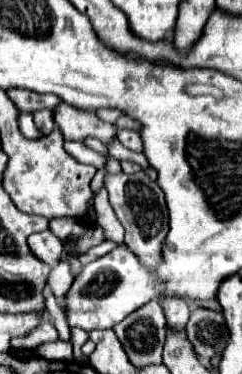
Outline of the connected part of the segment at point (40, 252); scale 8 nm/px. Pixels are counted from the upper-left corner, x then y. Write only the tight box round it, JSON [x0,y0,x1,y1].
[28,231,64,267]

